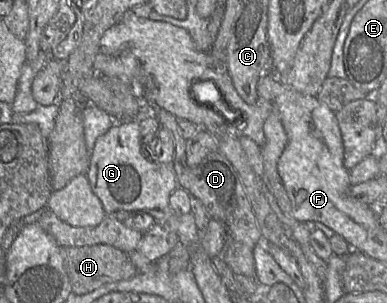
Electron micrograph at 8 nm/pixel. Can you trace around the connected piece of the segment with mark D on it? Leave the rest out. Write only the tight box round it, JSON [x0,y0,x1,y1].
[138,88,262,278]

